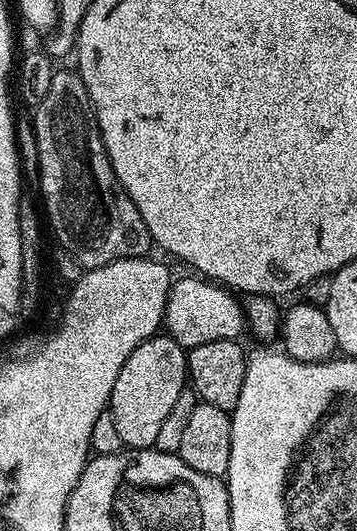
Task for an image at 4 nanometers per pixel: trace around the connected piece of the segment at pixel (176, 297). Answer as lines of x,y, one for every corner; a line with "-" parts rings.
199,275
190,276
180,281
178,278
171,286
163,316
166,336
180,343
186,342
187,333
195,343
242,338
242,333
245,333
245,314
240,298
218,283

